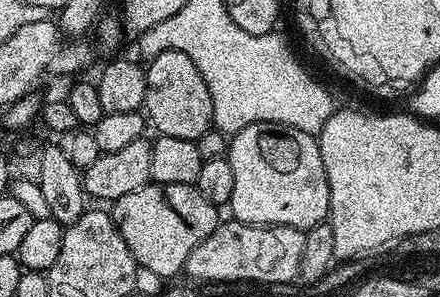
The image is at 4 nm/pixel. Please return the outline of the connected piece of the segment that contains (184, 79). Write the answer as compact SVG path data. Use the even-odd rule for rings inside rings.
M162 50L160 56L149 59L145 72L144 114L158 134L197 142L200 136L204 136L204 132L212 129L214 113L208 84L204 84L204 76L200 76L196 64L192 64L184 52Z

